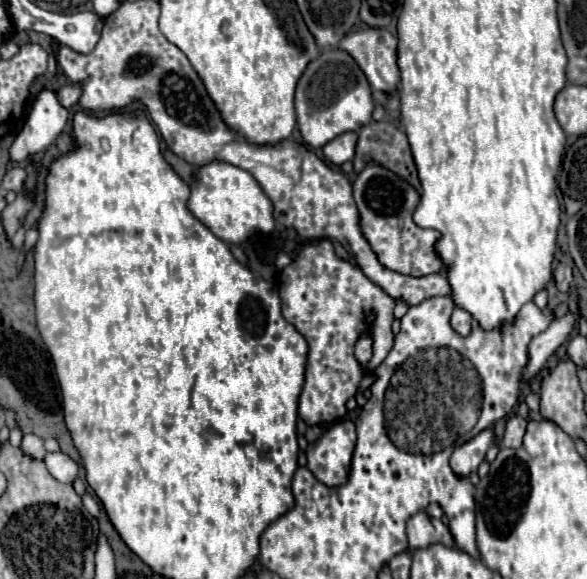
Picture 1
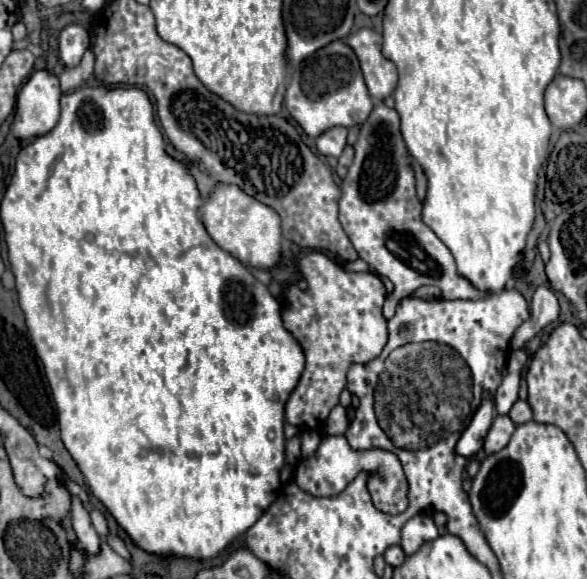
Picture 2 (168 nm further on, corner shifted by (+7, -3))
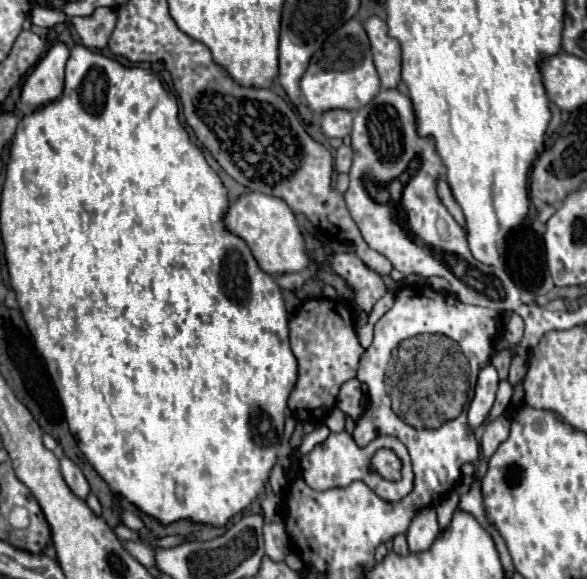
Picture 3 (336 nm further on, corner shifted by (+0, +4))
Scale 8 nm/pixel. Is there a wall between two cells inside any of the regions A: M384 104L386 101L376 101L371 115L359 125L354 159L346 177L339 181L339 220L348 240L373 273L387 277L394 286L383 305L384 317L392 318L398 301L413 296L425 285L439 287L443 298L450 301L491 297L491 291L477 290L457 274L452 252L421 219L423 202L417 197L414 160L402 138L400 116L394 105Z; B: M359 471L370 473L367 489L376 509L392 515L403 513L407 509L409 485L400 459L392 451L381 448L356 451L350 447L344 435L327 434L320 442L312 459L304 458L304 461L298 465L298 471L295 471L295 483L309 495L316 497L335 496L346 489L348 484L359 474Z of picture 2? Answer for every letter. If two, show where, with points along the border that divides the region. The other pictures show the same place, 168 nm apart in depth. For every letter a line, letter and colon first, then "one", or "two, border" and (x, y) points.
A: one
B: one

